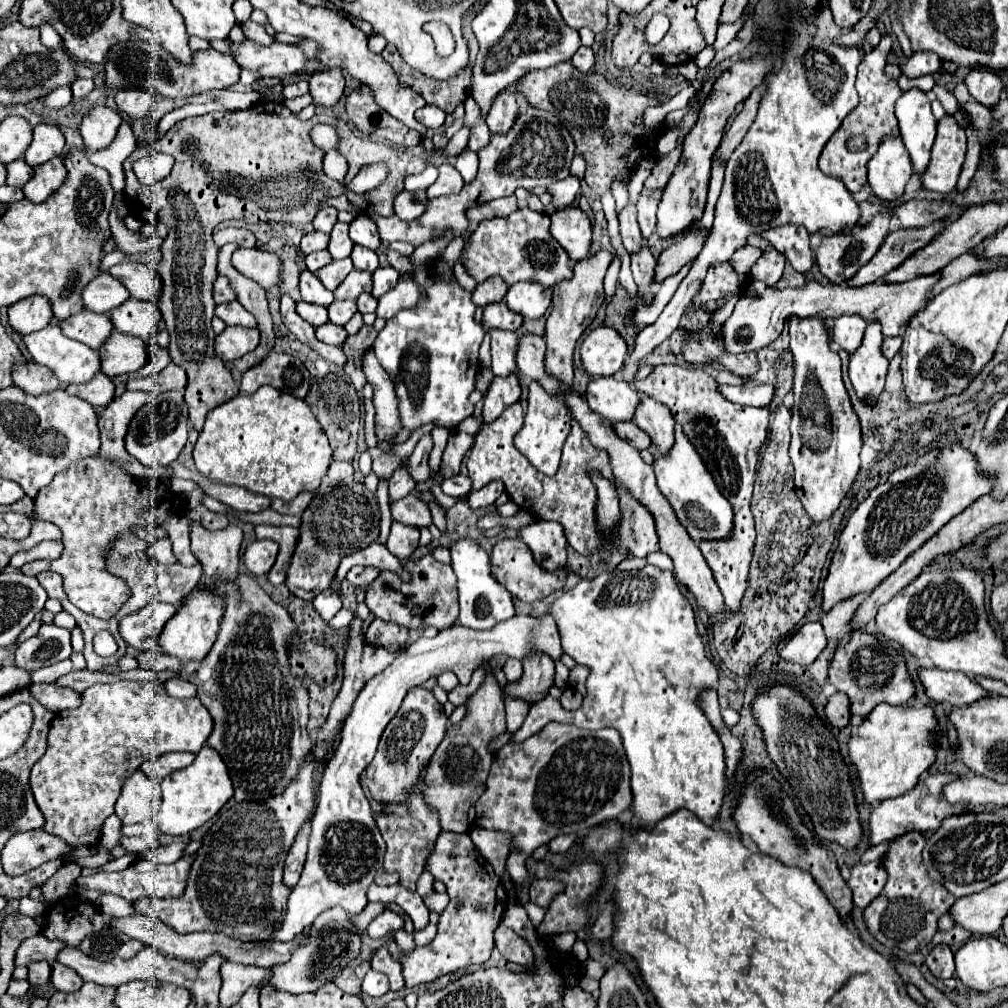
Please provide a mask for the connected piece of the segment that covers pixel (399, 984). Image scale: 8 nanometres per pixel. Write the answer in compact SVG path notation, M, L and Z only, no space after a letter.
M379 947L373 953L373 957L371 957L371 969L379 971L379 973L385 973L389 977L389 989L391 991L403 989L405 981L403 981L403 975L401 975L401 965L399 965L399 961L395 961L389 955L389 951L385 947Z

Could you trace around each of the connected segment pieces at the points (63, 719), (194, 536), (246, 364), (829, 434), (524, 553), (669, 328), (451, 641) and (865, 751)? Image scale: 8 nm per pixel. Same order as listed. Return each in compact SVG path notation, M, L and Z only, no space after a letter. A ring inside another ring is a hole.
M115 681L105 685L93 685L81 695L83 701L79 709L63 711L51 721L51 729L47 735L47 751L33 765L29 777L31 793L45 817L43 829L63 839L69 847L91 847L97 843L101 835L101 825L113 813L113 805L119 797L123 781L131 773L135 773L149 755L163 755L173 751L197 753L213 731L213 719L197 697L179 701L167 695L167 691L157 683L141 685L137 681Z
M191 521L191 551L203 565L207 587L213 587L219 577L229 581L237 577L241 539L243 531L237 525L211 531L199 521Z
M227 243L219 249L219 265L217 265L217 271L219 275L225 275L237 295L237 301L249 311L255 315L257 319L257 329L261 331L261 341L259 345L243 355L241 359L235 361L235 369L239 369L241 373L247 371L249 367L257 365L263 361L263 357L267 357L267 353L271 353L273 349L273 343L275 343L275 335L273 335L273 323L271 323L271 315L269 315L269 307L267 307L267 299L265 299L265 291L255 285L255 281L239 275L239 271L231 265L231 253L237 249L235 243Z
M791 317L789 321L791 333L791 353L793 353L793 409L791 409L791 447L789 457L795 467L795 489L797 495L813 521L823 521L831 517L831 513L839 507L841 499L851 489L857 473L859 473L859 451L861 451L861 427L859 419L853 411L849 395L845 391L841 379L841 359L829 347L829 333L825 321L815 321L815 317L807 317L807 321L799 317Z
M501 539L495 543L495 547L491 551L491 577L495 577L495 581L499 581L513 597L519 597L525 603L545 599L549 593L561 589L565 585L565 573L567 573L567 569L557 571L557 573L543 571L533 561L529 547L521 539Z
M789 11L789 15L791 33L781 45L781 67L773 69L773 73L765 77L767 89L759 101L757 117L741 145L727 161L723 191L715 205L711 235L659 319L639 331L635 351L625 361L627 383L633 381L637 363L679 327L681 315L687 311L691 297L695 297L699 285L703 283L703 273L707 273L715 261L729 261L733 251L745 245L745 239L751 233L759 235L765 229L781 225L803 225L809 233L819 229L843 233L845 227L853 229L859 221L859 207L851 193L839 179L821 173L817 161L825 143L839 129L845 115L855 109L859 101L855 91L855 73L865 55L863 45L869 43L875 47L881 33L875 27L859 45L843 49L833 41L823 41L817 35L815 21L801 11Z
M515 615L507 621L501 621L489 631L451 627L439 631L435 639L419 637L413 645L407 647L403 655L395 659L395 663L391 663L385 671L377 673L373 679L367 681L367 685L353 703L351 717L347 717L343 725L337 753L325 767L319 787L319 803L311 819L307 861L299 883L289 895L287 913L283 921L275 925L269 941L293 941L297 933L307 929L311 921L319 913L323 913L323 909L341 907L353 915L363 911L363 907L367 905L367 889L373 883L373 877L383 871L385 841L371 813L371 805L361 789L359 775L375 757L381 733L401 707L405 693L411 687L423 685L431 677L439 677L445 671L453 671L465 687L471 681L471 673L481 667L485 659L491 659L493 655L523 659L529 653L529 643L535 645L537 651L545 651L553 659L561 657L559 629L549 615Z
M877 705L861 723L857 733L849 737L849 759L857 771L865 803L897 797L917 785L917 779L935 761L935 739L931 733L937 731L931 707L907 709Z

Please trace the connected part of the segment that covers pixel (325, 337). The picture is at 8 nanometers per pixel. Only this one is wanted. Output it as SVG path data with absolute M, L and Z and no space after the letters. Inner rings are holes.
M325 323L325 325L317 327L317 329L315 329L315 335L317 335L319 341L329 343L329 345L341 345L341 343L347 339L345 327L335 325L335 323Z

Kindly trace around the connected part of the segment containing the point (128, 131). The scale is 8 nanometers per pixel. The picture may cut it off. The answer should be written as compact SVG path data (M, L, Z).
M127 121L121 123L115 141L107 149L99 149L91 153L91 163L105 167L111 175L111 185L117 193L123 193L125 187L125 177L123 177L123 161L135 151L137 147L137 137L133 135L133 129Z

